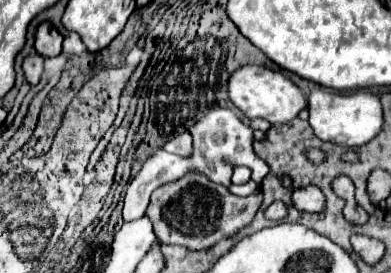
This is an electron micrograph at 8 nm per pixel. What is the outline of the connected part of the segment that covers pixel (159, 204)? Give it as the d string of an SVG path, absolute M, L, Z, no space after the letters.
M186 173L184 177L170 181L168 185L160 185L152 193L146 215L154 223L154 233L160 243L182 245L192 251L202 251L250 225L260 205L262 193L236 197L228 191L228 187L208 181L208 177L204 177L202 173Z

